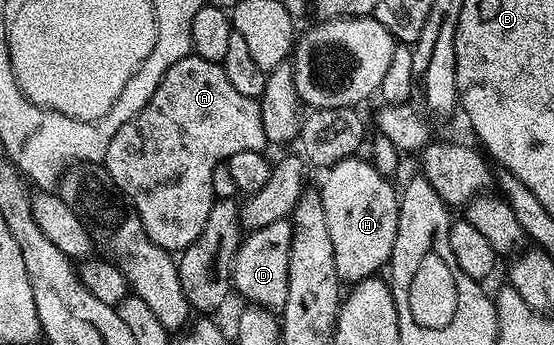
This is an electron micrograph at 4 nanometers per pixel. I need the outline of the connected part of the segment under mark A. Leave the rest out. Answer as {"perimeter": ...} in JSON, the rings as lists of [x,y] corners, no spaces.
{"perimeter":[[[191,53],[179,60],[179,64],[167,68],[163,80],[159,80],[159,88],[155,88],[155,96],[147,100],[147,108],[115,132],[103,165],[120,193],[133,206],[150,240],[159,248],[180,252],[197,239],[203,212],[208,211],[215,201],[211,188],[214,168],[235,156],[235,152],[264,151],[266,146],[260,101],[238,92],[231,80],[227,80],[222,63],[203,60]]]}

